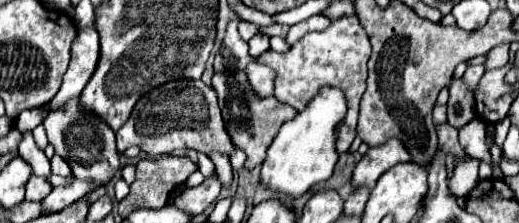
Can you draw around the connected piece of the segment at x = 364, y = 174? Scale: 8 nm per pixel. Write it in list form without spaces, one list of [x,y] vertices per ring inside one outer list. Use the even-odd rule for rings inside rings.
[[[388,139],[384,145],[370,147],[354,169],[352,185],[372,189],[384,171],[404,161],[410,161],[410,153],[398,139]]]

